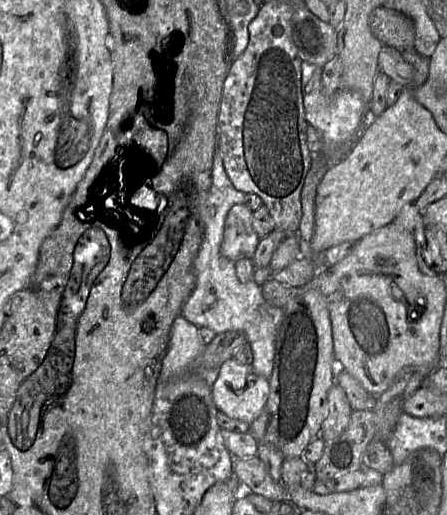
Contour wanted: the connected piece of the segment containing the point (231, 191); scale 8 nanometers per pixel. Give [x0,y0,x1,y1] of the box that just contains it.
[181,149,283,380]

